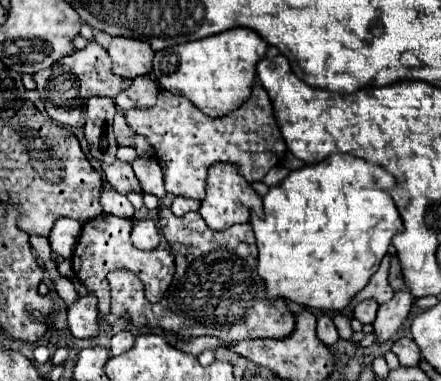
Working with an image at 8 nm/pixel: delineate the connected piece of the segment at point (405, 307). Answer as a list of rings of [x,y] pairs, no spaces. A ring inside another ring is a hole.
[[[403,288],[401,292],[397,292],[387,304],[381,304],[377,310],[377,318],[373,322],[373,334],[375,334],[375,342],[383,344],[387,342],[403,324],[403,320],[407,318],[409,310],[411,310],[413,298],[411,294]]]

